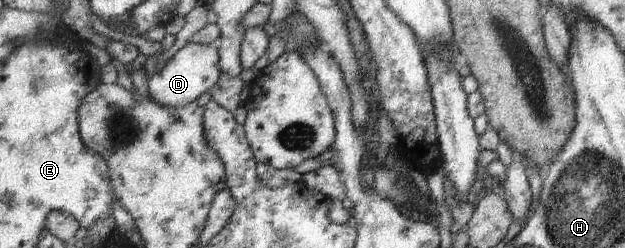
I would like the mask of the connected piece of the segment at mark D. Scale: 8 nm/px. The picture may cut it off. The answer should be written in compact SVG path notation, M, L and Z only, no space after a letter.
M188 42L161 70L149 73L148 96L160 103L160 106L168 108L180 108L195 103L200 96L208 93L221 77L220 61L221 54L215 43Z

